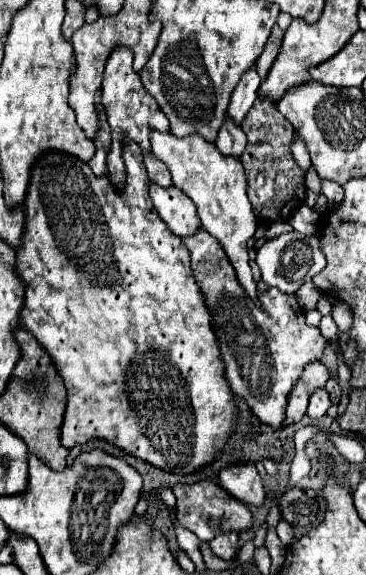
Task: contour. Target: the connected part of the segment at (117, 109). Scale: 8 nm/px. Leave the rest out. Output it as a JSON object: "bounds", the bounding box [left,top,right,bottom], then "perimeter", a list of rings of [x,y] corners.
{"bounds":[103,46,171,186],"perimeter":[[[117,46],[105,66],[105,74],[103,74],[103,106],[107,110],[107,120],[111,126],[111,148],[109,148],[109,156],[107,156],[107,168],[109,168],[109,176],[113,180],[113,184],[117,186],[121,182],[121,142],[123,142],[123,134],[129,134],[131,140],[135,140],[141,148],[143,148],[143,156],[145,156],[145,166],[149,172],[149,180],[159,182],[161,186],[171,186],[171,172],[167,168],[165,162],[155,160],[153,152],[151,152],[151,144],[149,144],[149,130],[157,128],[157,130],[169,130],[169,120],[167,116],[161,112],[157,100],[147,94],[147,90],[141,84],[139,72],[133,70],[133,52],[127,46]]]}

